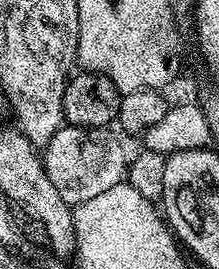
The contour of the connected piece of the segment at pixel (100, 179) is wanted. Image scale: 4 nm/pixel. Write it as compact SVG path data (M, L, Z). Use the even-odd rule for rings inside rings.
M65 124L50 139L50 143L43 146L42 160L44 162L44 170L50 179L50 183L54 183L54 187L58 187L58 195L62 195L62 199L70 207L75 207L86 203L86 199L94 199L94 195L102 195L102 191L110 191L110 187L121 184L125 180L126 170L129 167L129 158L124 158L124 149L120 146L120 141L114 134L108 133L107 128L103 129L79 129L76 125Z

